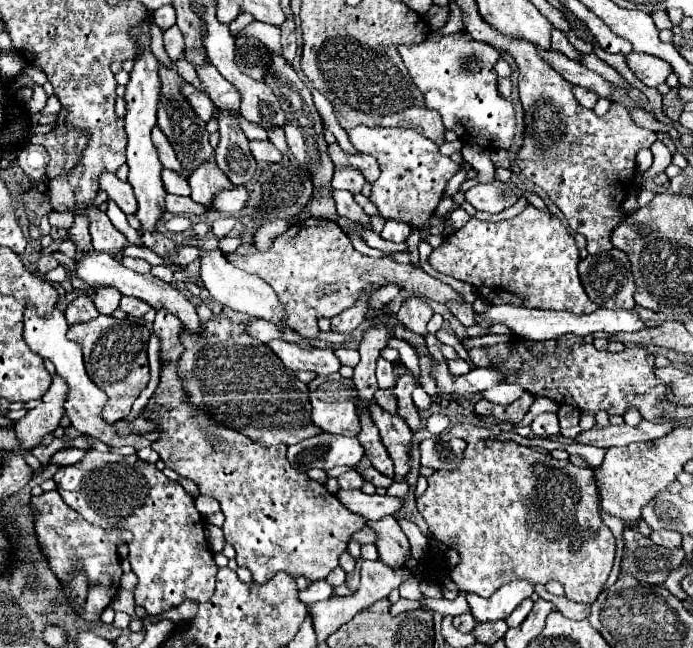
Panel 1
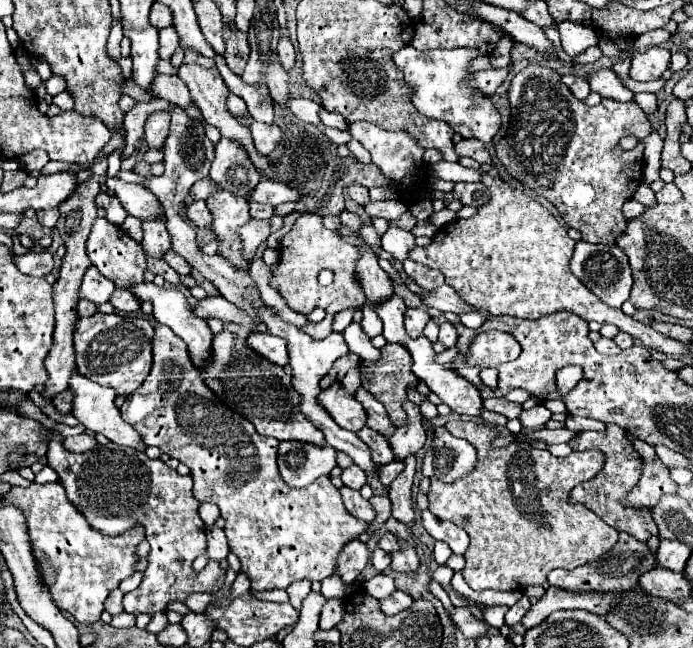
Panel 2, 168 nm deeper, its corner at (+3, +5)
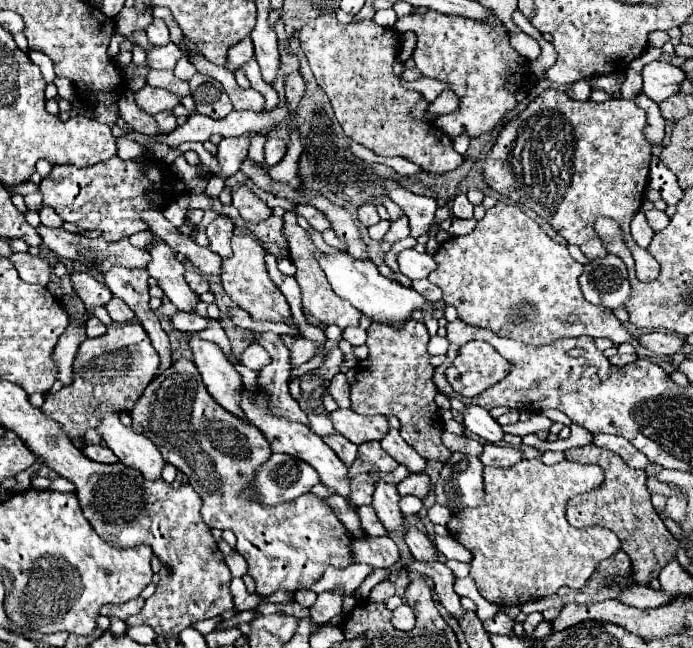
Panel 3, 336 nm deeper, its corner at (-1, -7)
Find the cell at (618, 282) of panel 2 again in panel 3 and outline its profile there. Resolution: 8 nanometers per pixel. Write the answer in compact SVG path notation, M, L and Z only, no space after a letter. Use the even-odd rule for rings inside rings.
M618 256L590 260L584 266L578 284L590 304L600 304L610 310L624 308L632 292L628 270Z

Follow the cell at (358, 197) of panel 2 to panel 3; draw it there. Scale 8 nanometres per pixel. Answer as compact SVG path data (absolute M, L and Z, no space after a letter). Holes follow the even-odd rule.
M362 204L360 208L358 208L358 220L368 228L368 226L372 226L372 224L376 224L376 222L380 222L380 216L378 216L378 212L376 212L376 206L374 204Z

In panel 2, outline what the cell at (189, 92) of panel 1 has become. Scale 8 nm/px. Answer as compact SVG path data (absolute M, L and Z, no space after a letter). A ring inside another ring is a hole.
M166 74L154 76L154 82L150 84L148 92L154 94L156 98L164 98L180 108L186 108L188 104L192 104L190 92L186 92L186 84L182 84L182 80L178 76L166 76Z

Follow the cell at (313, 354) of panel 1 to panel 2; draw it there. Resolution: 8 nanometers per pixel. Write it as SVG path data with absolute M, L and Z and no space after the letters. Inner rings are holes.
M252 332L246 340L246 346L266 358L272 364L286 366L288 364L288 352L286 352L286 342L282 338L276 338L272 334L260 334Z

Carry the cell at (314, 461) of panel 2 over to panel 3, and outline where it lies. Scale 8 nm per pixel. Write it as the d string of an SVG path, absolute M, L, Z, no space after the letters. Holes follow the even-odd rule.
M272 454L254 478L258 498L266 506L292 502L310 492L316 484L322 484L318 480L318 472L314 472L314 468L310 468L304 460L286 454Z

